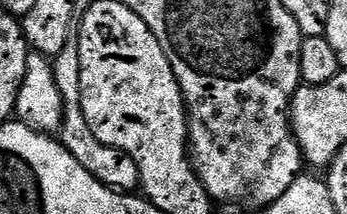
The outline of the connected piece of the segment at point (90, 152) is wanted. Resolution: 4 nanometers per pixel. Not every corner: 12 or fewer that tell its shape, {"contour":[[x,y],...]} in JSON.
{"contour":[[77,38],[53,59],[66,147],[96,181],[137,192],[136,161],[96,141],[80,101]]}

